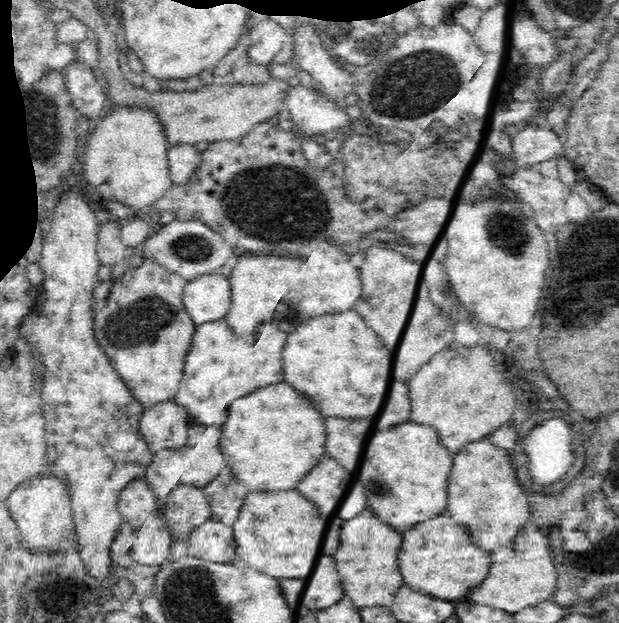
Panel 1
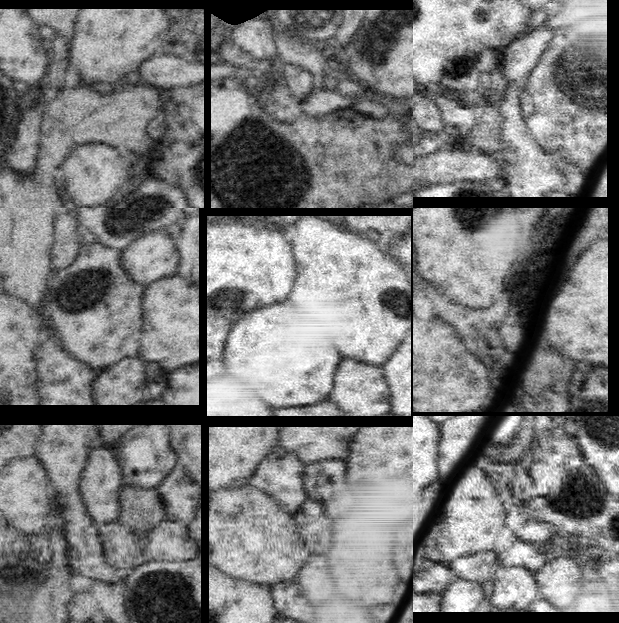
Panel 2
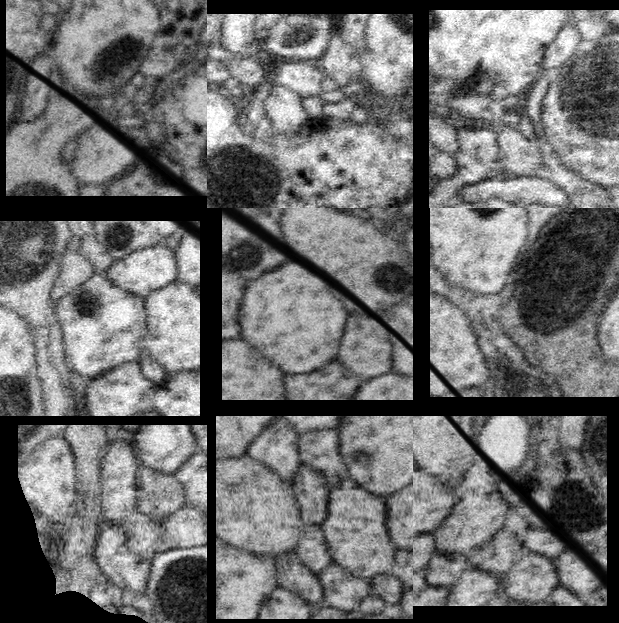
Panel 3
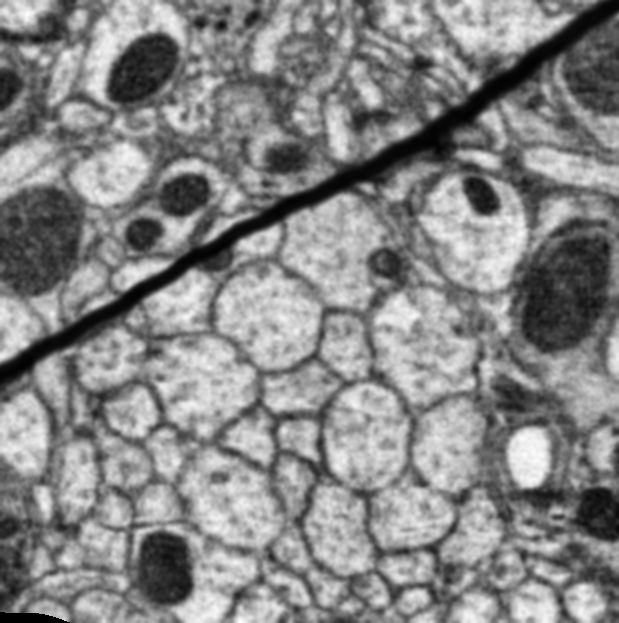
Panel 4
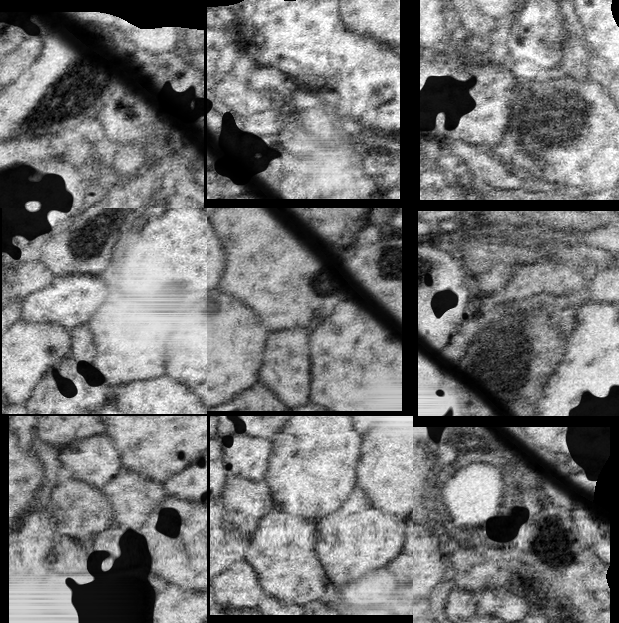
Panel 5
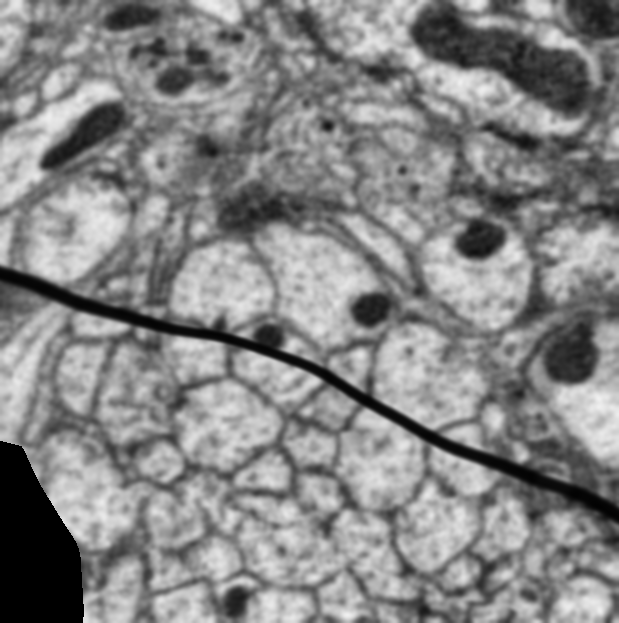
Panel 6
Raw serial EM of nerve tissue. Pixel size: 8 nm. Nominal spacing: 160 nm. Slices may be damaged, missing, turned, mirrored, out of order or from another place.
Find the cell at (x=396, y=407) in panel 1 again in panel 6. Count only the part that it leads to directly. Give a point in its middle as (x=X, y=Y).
(x=349, y=373)

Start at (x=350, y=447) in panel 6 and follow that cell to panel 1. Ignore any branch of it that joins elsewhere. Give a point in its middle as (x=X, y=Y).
(x=405, y=472)

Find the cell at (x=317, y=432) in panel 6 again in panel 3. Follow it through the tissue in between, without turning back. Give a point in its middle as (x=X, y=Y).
(x=319, y=450)

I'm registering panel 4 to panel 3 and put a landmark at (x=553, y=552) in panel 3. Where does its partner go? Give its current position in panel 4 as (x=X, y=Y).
(x=550, y=583)

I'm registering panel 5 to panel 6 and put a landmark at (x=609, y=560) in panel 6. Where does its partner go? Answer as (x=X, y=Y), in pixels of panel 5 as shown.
(x=518, y=603)

